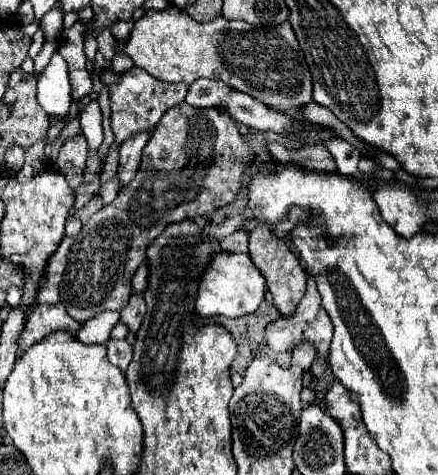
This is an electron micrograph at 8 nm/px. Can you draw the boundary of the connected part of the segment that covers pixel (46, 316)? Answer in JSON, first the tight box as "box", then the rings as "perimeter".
{"box":[19,304,79,352],"perimeter":[[[37,304],[35,312],[29,316],[23,328],[19,349],[24,352],[35,342],[39,342],[43,336],[47,336],[53,330],[79,330],[79,322],[75,322],[67,310],[59,304]]]}

